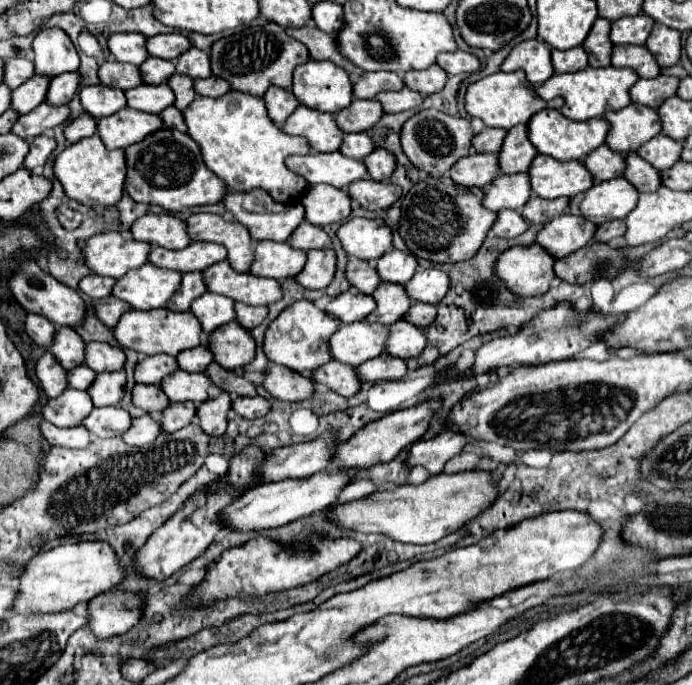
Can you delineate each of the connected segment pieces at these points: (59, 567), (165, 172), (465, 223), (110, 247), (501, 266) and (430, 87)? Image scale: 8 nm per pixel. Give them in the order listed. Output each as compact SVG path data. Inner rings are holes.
M82 541L66 543L50 551L42 551L32 557L18 577L18 593L14 603L14 613L58 613L68 611L78 603L86 603L96 595L114 589L124 577L118 557L108 543L102 541Z
M160 129L140 143L126 147L126 181L124 189L136 203L160 205L166 211L182 211L184 207L198 207L222 201L226 185L206 169L200 147L186 133L176 129Z
M428 177L412 185L408 195L402 199L402 217L398 233L408 249L434 263L458 263L474 257L480 249L496 213L482 207L482 189L456 185L450 177Z
M106 231L88 237L82 247L84 265L102 277L122 277L148 261L150 245L134 241L120 231Z
M510 247L498 255L494 269L502 283L518 297L542 295L554 279L554 257L542 247Z
M432 65L424 71L408 71L402 77L402 81L412 91L418 91L422 95L432 95L432 93L438 93L444 89L446 77L448 77L446 71L442 71L438 65Z

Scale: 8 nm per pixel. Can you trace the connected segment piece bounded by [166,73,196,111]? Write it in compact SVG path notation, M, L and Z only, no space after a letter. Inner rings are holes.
M174 73L172 77L168 77L166 81L168 85L172 85L172 91L176 95L176 101L174 101L174 107L178 107L180 111L184 111L196 97L196 91L192 87L192 79L186 77L186 75L178 75Z

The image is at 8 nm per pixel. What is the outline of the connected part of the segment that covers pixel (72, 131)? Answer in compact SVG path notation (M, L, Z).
M82 113L76 119L72 119L64 129L64 137L68 143L76 143L76 141L90 137L94 133L96 133L96 121L88 113Z

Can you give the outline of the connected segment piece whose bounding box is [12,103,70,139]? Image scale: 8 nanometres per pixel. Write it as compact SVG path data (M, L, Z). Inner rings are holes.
M42 103L34 111L18 117L18 121L12 127L12 133L22 137L22 139L30 139L30 137L42 135L44 131L50 131L56 125L64 123L68 119L68 113L70 113L68 105L52 107L48 103Z

